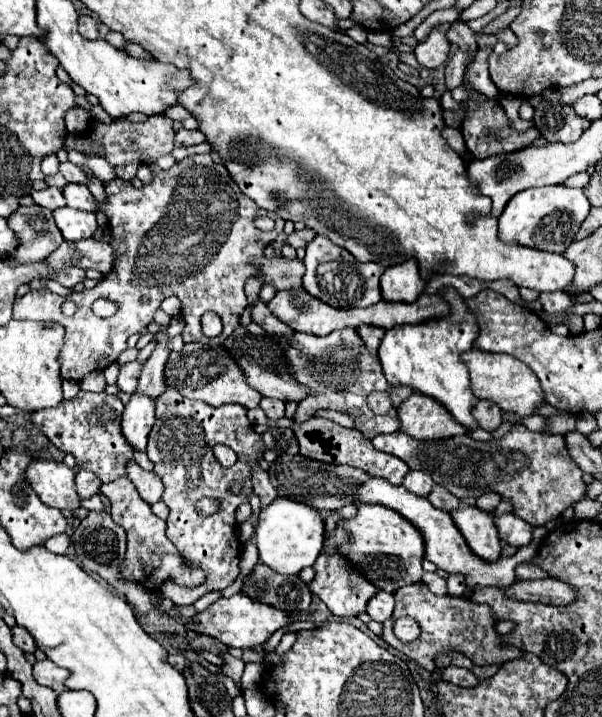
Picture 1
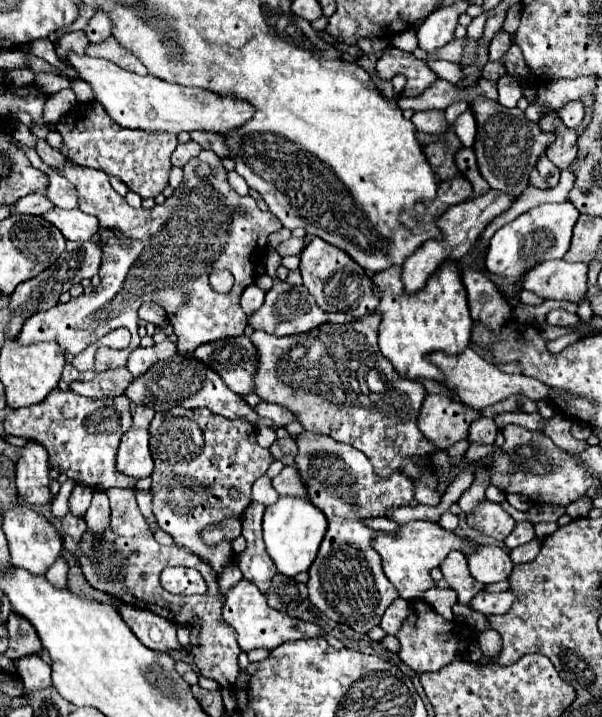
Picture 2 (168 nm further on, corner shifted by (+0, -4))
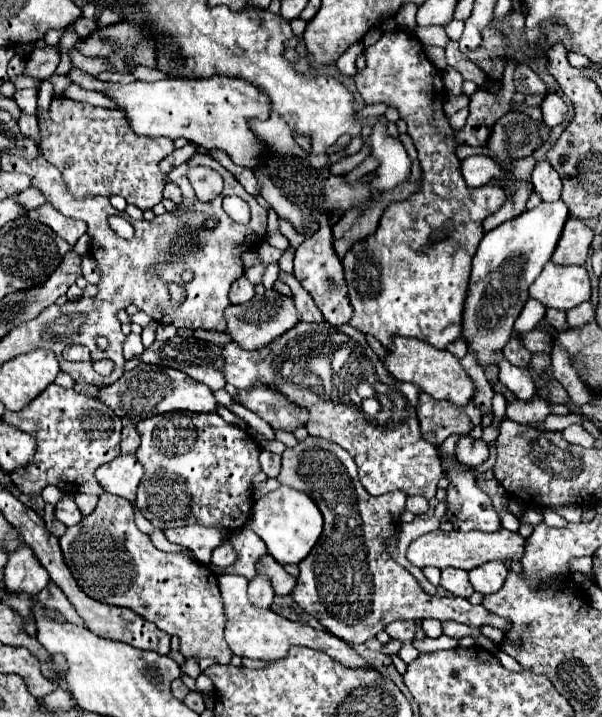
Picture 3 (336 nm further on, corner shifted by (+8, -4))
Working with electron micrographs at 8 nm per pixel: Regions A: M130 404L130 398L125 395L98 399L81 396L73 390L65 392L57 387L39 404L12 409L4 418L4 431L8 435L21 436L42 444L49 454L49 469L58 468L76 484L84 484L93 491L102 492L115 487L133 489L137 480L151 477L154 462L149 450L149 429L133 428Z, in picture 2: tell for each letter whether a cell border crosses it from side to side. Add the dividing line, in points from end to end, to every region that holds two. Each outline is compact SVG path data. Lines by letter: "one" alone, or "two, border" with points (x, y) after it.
A: two, border (132, 427), (121, 436), (118, 442), (114, 466), (121, 473), (136, 480)

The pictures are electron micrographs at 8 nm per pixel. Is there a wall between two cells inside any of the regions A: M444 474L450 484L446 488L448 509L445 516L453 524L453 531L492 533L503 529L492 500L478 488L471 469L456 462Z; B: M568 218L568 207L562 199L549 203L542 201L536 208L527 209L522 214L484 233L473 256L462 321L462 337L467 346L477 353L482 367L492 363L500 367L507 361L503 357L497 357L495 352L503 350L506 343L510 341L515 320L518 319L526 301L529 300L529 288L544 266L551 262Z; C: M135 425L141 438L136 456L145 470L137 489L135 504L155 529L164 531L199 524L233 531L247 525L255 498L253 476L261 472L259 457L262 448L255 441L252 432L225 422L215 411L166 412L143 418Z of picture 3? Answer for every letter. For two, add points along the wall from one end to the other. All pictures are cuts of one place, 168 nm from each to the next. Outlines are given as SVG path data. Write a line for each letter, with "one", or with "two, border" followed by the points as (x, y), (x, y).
A: one
B: one
C: one

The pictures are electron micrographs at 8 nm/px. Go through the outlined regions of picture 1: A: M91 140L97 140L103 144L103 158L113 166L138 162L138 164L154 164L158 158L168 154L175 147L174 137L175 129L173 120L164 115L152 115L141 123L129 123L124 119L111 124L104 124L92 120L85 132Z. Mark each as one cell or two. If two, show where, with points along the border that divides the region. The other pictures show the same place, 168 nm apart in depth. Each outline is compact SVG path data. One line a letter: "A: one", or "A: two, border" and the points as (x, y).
A: one

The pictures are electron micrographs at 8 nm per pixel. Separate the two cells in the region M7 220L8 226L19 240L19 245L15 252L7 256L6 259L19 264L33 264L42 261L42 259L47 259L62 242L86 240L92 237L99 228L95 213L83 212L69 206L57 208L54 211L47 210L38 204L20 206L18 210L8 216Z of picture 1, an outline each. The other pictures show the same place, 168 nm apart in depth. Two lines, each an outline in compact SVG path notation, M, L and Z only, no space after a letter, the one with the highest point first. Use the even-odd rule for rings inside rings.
M38 204L20 206L18 210L8 216L7 220L8 226L19 240L18 248L6 258L13 261L13 263L33 264L42 261L42 259L47 259L64 242L64 237L54 221L53 210L47 210Z
M69 206L57 208L53 211L53 216L64 241L86 240L99 228L95 213L83 212Z

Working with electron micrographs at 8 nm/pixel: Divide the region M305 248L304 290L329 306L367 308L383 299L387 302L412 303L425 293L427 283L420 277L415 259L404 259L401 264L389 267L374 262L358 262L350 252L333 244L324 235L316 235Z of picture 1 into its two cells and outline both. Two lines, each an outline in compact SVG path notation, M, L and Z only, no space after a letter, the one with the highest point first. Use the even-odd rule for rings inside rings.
M316 235L305 248L303 287L307 294L329 306L344 309L367 308L383 300L380 278L385 267L374 262L358 262L350 252L333 244L330 238L324 235Z
M404 259L401 264L385 267L380 278L381 296L387 302L412 303L425 293L426 281L420 277L419 266L415 259Z

